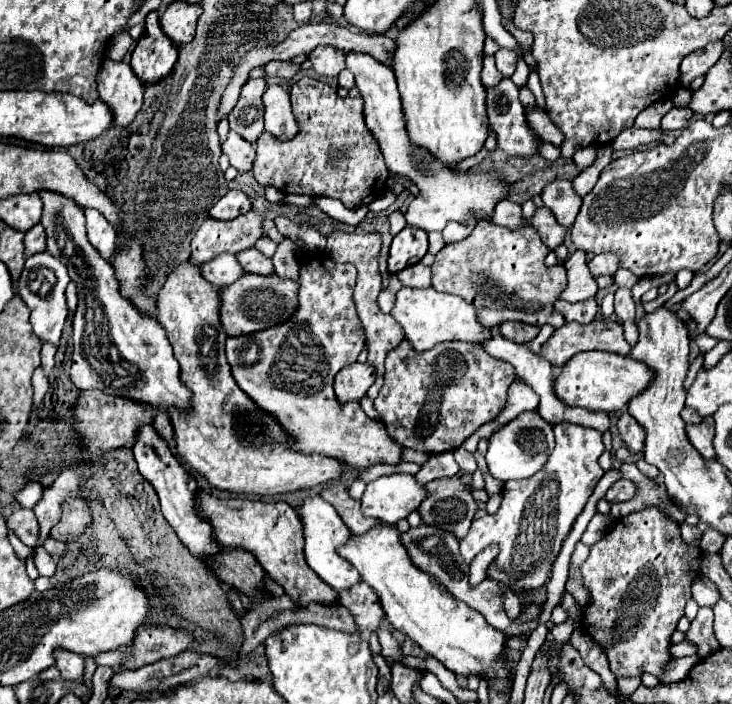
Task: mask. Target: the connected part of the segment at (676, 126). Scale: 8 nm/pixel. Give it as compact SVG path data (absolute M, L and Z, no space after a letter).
M672 108L662 118L662 130L680 130L680 128L686 128L688 120L692 116L694 116L694 112L690 112L688 108Z

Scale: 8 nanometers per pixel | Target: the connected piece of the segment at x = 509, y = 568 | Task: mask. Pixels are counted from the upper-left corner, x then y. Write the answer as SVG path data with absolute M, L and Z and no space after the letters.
M560 422L554 426L554 436L556 448L546 466L530 478L506 482L498 512L472 520L468 536L460 542L466 564L488 546L498 544L498 556L492 564L508 574L518 590L538 590L550 580L552 564L560 554L564 538L592 496L596 482L604 476L604 470L598 466L598 456L604 452L602 434L598 430Z

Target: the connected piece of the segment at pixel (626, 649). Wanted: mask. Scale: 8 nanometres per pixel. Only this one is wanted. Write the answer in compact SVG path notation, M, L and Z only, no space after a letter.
M654 508L652 512L630 512L626 514L624 518L616 520L616 526L612 526L604 538L600 538L594 546L590 546L590 554L586 558L586 562L580 566L580 574L582 574L582 584L584 588L588 590L588 598L590 602L584 606L584 614L582 614L582 624L586 624L586 632L590 634L590 638L594 638L600 648L606 652L608 656L608 662L610 662L610 670L616 678L642 678L642 674L652 674L656 676L658 680L664 676L670 660L672 660L672 654L670 654L670 646L672 646L672 632L676 630L676 624L678 620L684 616L684 606L690 598L690 586L692 586L692 580L698 576L698 562L702 560L702 550L700 548L694 548L694 546L688 546L684 544L684 540L680 538L680 526L674 522L674 520L668 520L666 516L658 514Z

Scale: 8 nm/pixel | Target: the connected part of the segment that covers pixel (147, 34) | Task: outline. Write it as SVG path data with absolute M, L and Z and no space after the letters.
M150 12L146 16L146 28L140 36L130 66L134 74L140 78L144 86L158 84L162 78L166 78L174 64L176 64L178 48L162 34L162 28L158 26L158 12Z

